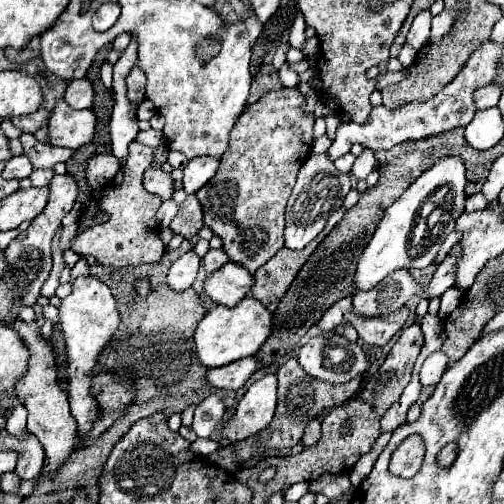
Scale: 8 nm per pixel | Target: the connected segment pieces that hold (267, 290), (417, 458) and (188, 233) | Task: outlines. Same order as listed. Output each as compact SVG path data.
M339 209L329 217L323 233L319 237L315 237L305 249L291 251L291 249L283 247L275 257L271 257L263 267L259 267L255 273L255 285L249 291L249 297L259 299L269 311L277 311L279 301L283 299L283 295L287 293L287 289L295 281L299 269L307 263L307 259L315 253L319 243L327 237L329 231L333 231L333 227L341 219L343 219L343 211Z
M411 435L393 453L391 463L389 463L389 471L393 475L399 475L399 477L413 477L419 471L421 463L423 463L423 455L425 455L423 439L419 435Z
M187 195L187 199L179 205L179 213L171 221L169 229L185 239L197 237L199 229L203 227L203 207L195 195Z

